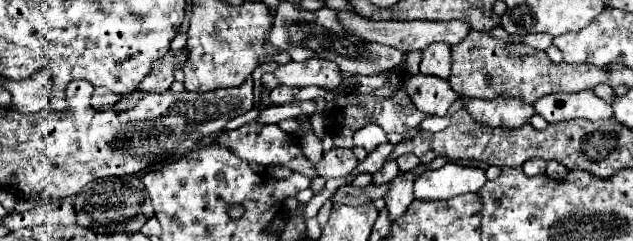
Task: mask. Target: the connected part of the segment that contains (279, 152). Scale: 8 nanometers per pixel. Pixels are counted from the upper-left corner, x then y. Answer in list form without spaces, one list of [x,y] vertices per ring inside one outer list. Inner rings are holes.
[[[259,121],[245,123],[245,125],[241,125],[241,127],[235,129],[235,131],[223,131],[223,133],[217,137],[217,143],[229,147],[233,155],[241,157],[241,159],[247,161],[247,163],[253,163],[253,161],[255,161],[255,163],[259,163],[259,165],[263,165],[263,167],[267,167],[267,165],[289,167],[291,171],[301,173],[301,175],[305,175],[305,177],[309,177],[309,179],[315,179],[315,177],[317,177],[315,165],[303,155],[297,137],[295,137],[295,135],[289,135],[289,133],[283,133],[277,125],[263,125],[263,123],[259,123]]]

